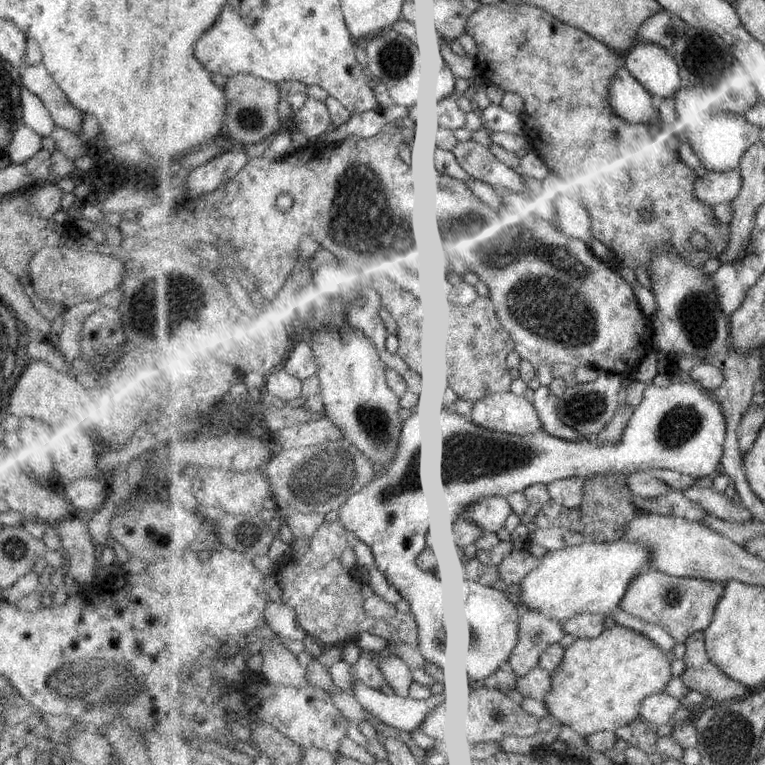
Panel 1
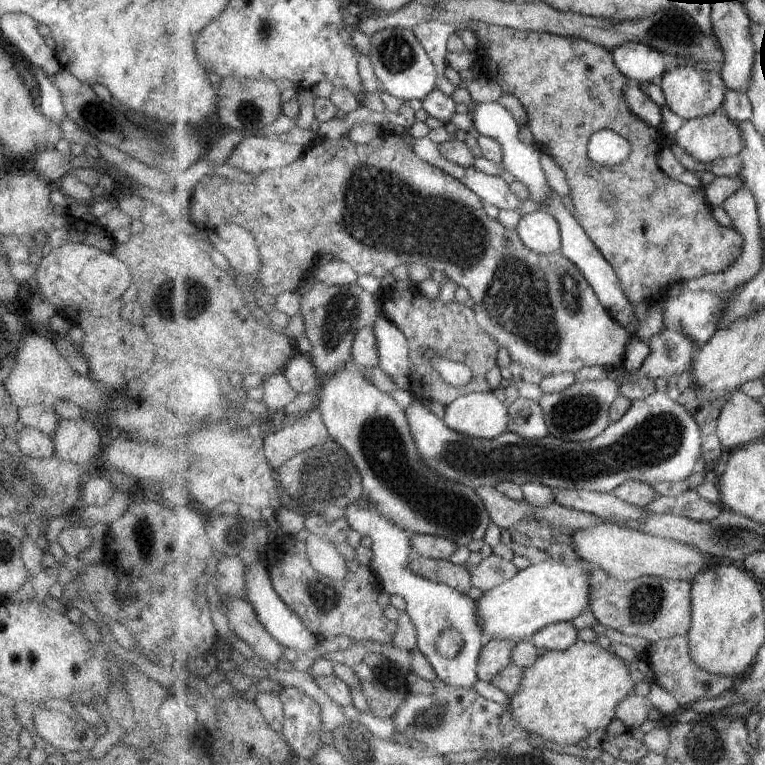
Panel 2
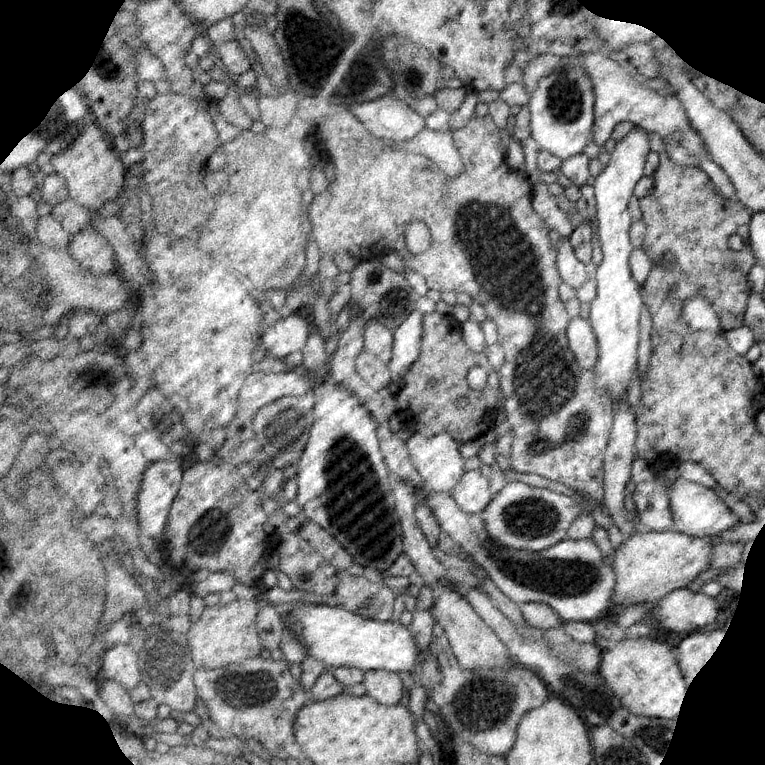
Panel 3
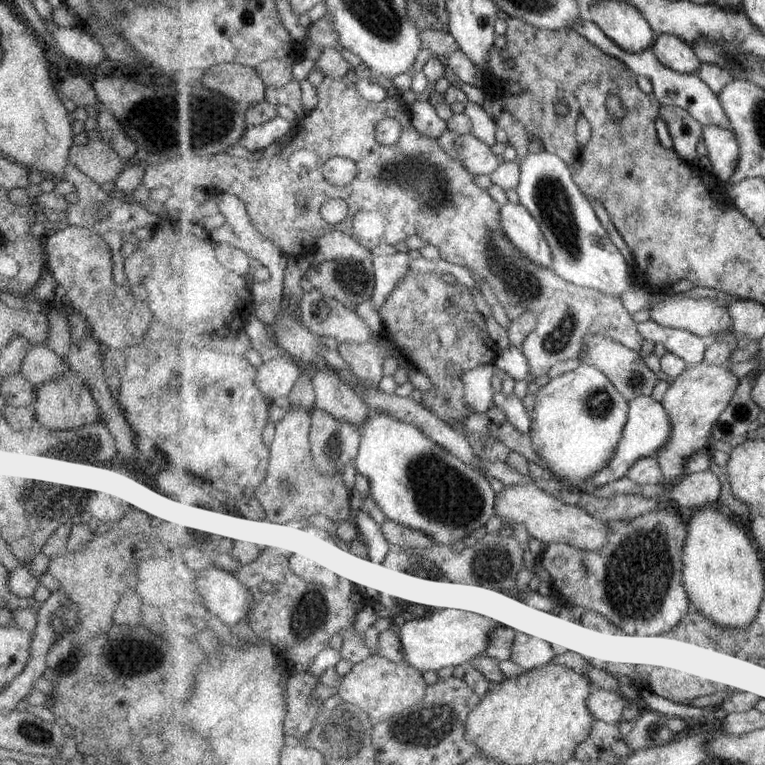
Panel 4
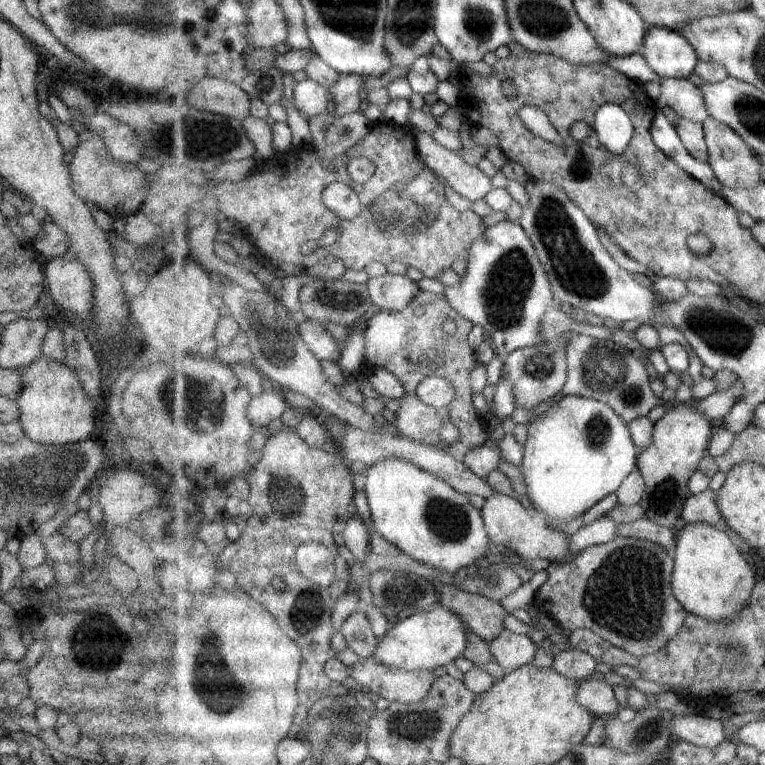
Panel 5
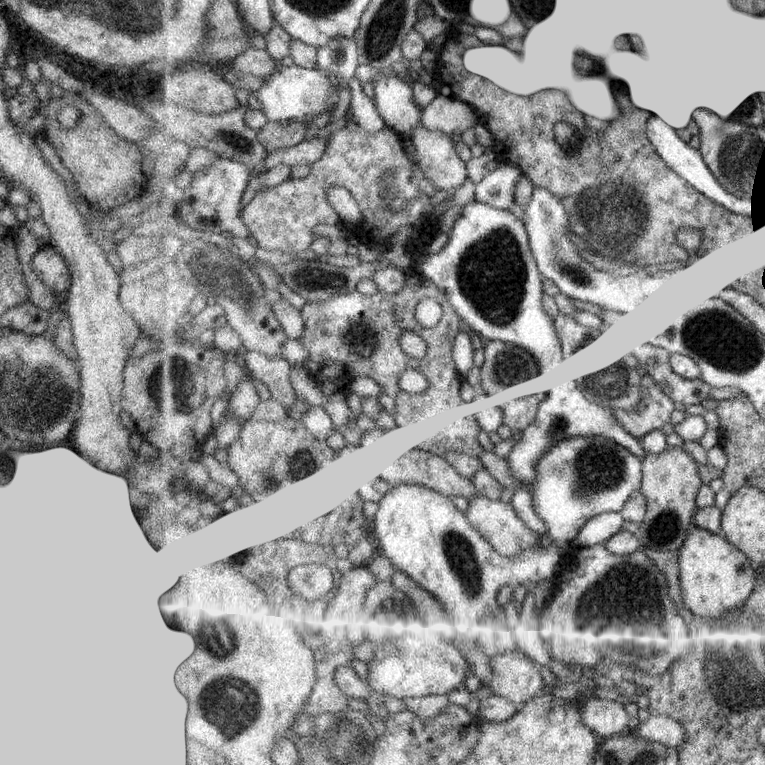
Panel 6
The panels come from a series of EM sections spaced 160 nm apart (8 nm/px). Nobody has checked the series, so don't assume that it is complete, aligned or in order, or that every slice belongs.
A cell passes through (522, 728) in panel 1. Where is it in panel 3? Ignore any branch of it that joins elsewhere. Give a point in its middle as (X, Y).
(259, 699)

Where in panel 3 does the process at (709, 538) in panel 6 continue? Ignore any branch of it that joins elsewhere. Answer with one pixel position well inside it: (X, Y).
(551, 758)

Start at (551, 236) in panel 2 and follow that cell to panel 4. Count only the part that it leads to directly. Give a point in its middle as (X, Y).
(520, 225)

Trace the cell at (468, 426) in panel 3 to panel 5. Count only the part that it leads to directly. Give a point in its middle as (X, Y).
(429, 339)

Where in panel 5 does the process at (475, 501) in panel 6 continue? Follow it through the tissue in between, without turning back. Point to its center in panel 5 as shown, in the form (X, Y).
(508, 523)

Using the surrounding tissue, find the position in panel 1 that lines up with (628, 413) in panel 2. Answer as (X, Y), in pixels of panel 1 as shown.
(644, 409)

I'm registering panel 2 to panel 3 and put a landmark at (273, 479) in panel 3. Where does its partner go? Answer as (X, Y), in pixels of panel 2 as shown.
(342, 523)

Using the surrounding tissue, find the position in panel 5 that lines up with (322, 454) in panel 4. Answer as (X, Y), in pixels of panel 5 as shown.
(318, 469)

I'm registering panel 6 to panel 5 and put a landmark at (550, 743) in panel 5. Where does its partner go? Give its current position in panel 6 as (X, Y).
(568, 764)

